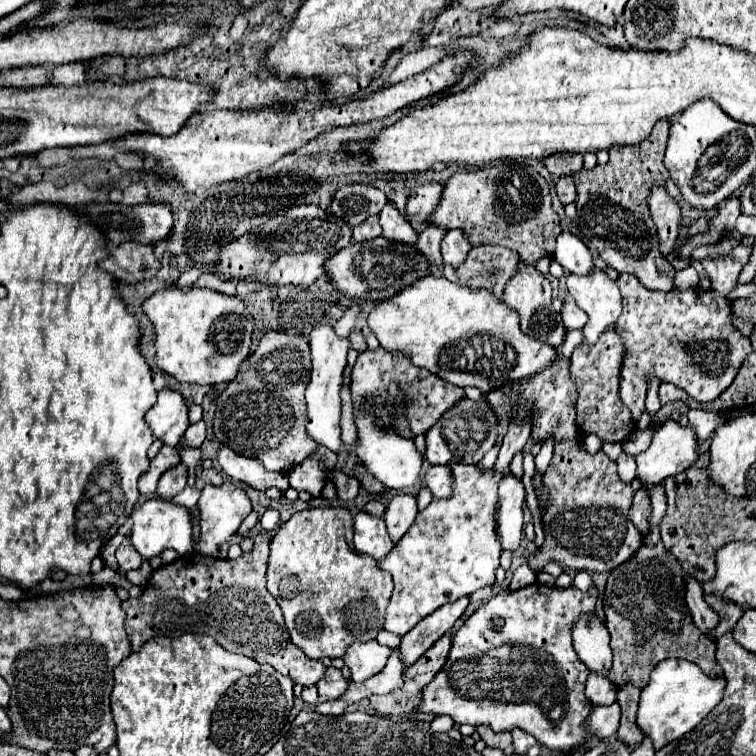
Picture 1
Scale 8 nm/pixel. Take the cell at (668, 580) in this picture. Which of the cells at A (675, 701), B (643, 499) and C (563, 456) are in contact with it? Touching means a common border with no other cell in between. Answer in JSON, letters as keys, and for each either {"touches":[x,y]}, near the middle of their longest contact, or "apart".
{"A":{"touches":[686,660]},"B":{"touches":[650,511]},"C":{"touches":[629,558]}}

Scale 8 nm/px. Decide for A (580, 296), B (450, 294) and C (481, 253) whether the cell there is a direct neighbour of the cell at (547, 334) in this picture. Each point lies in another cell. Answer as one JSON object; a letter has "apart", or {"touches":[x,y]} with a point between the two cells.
{"A":"apart","B":{"touches":[523,330]},"C":{"touches":[509,280]}}

